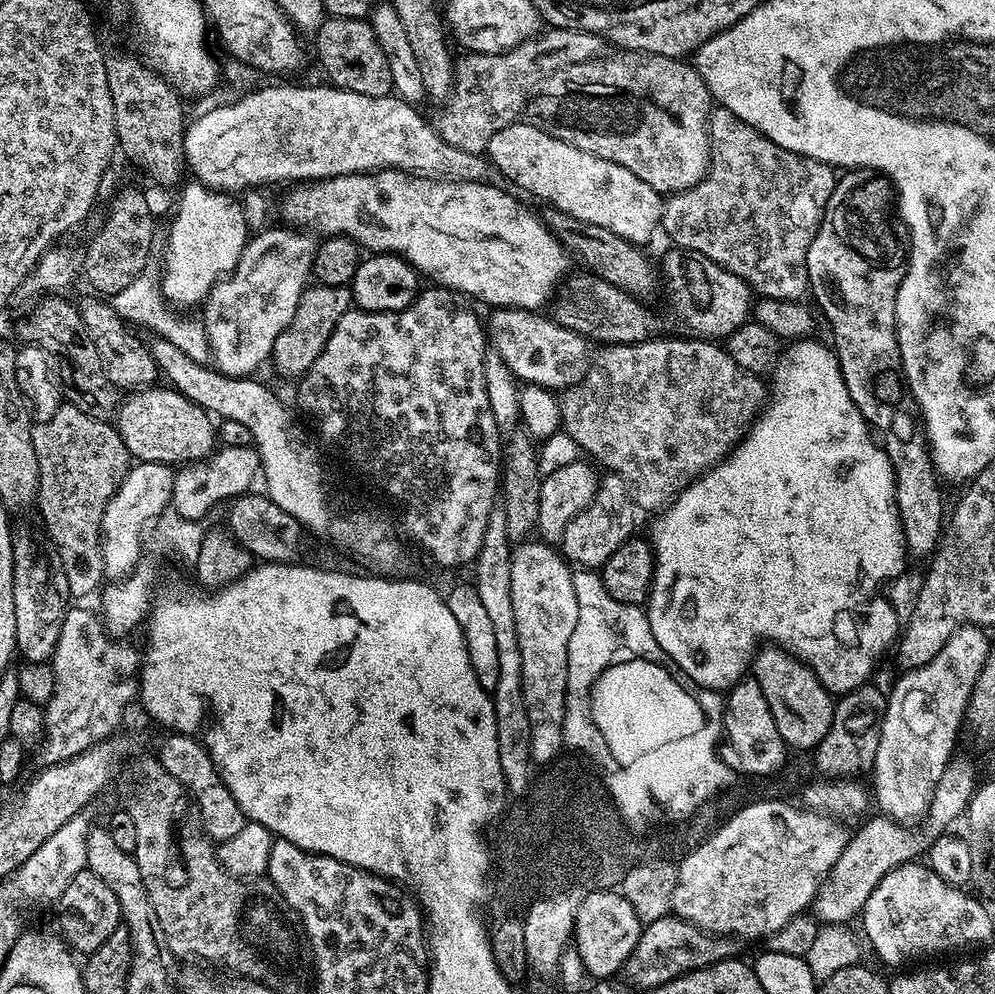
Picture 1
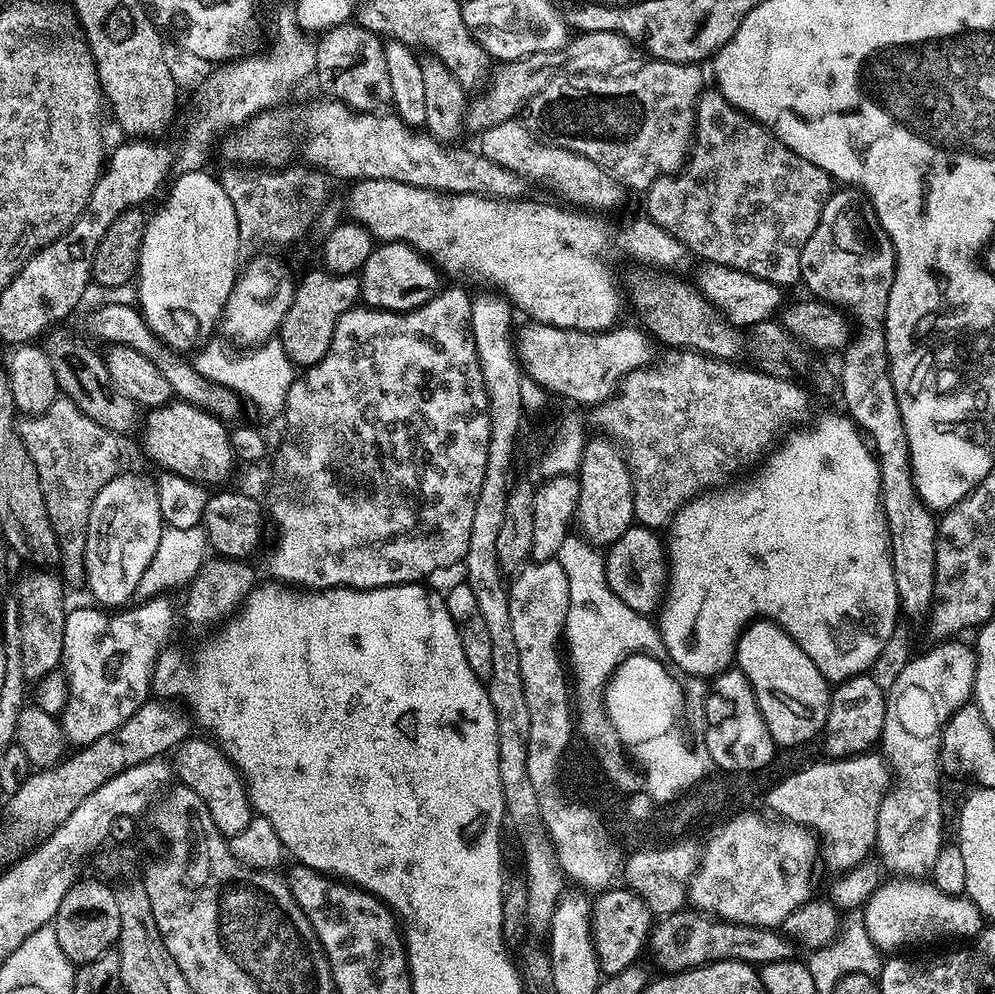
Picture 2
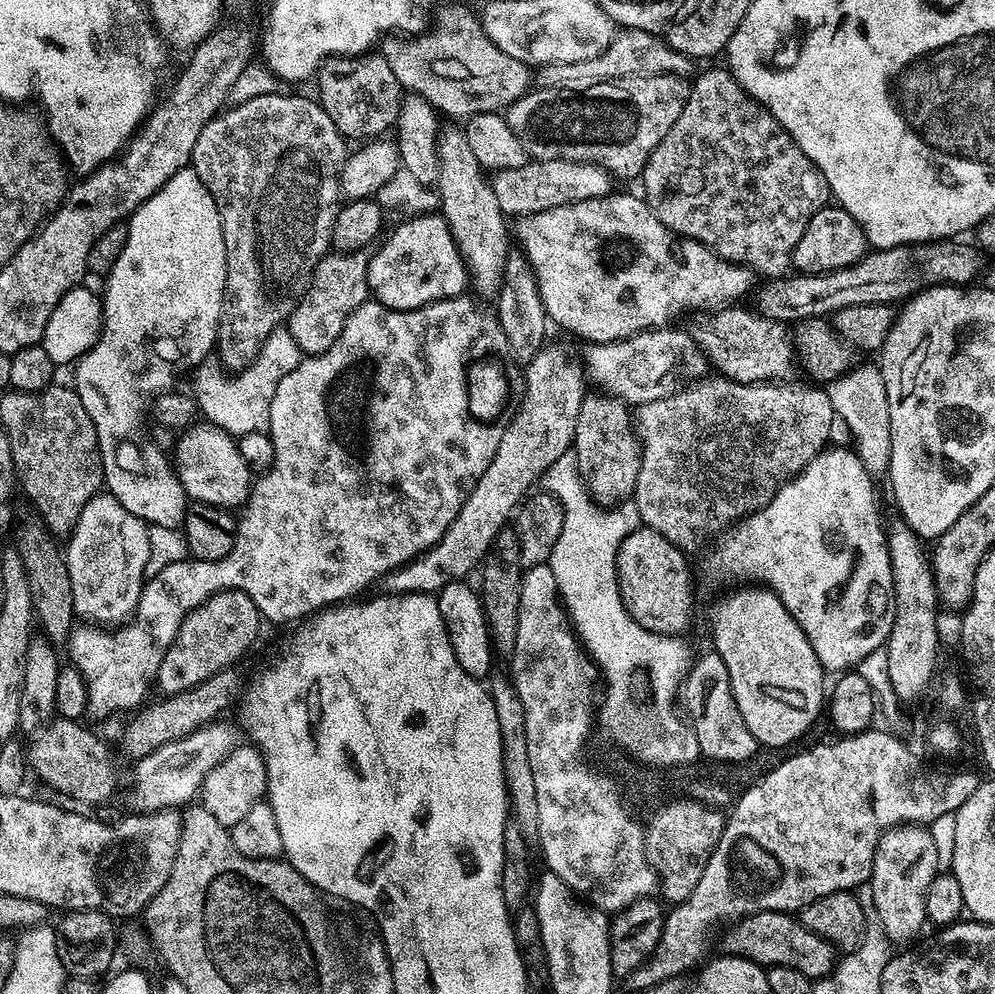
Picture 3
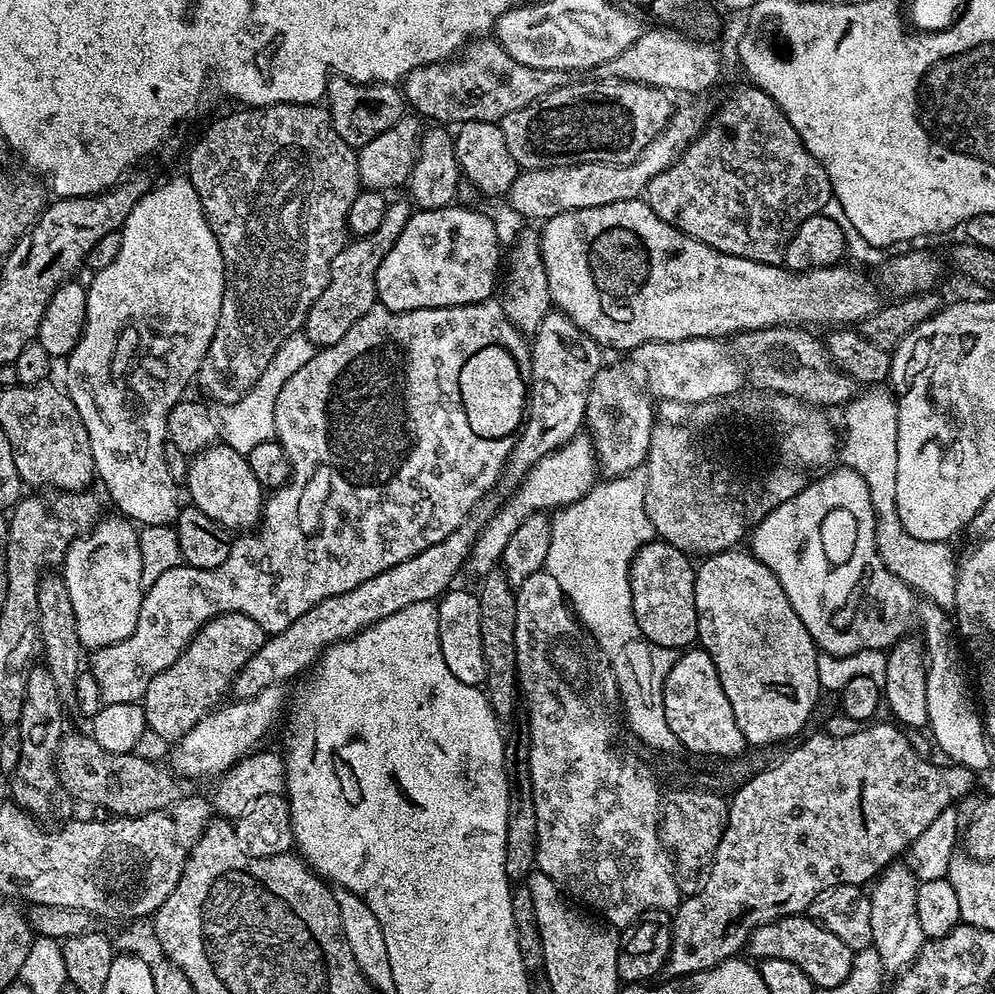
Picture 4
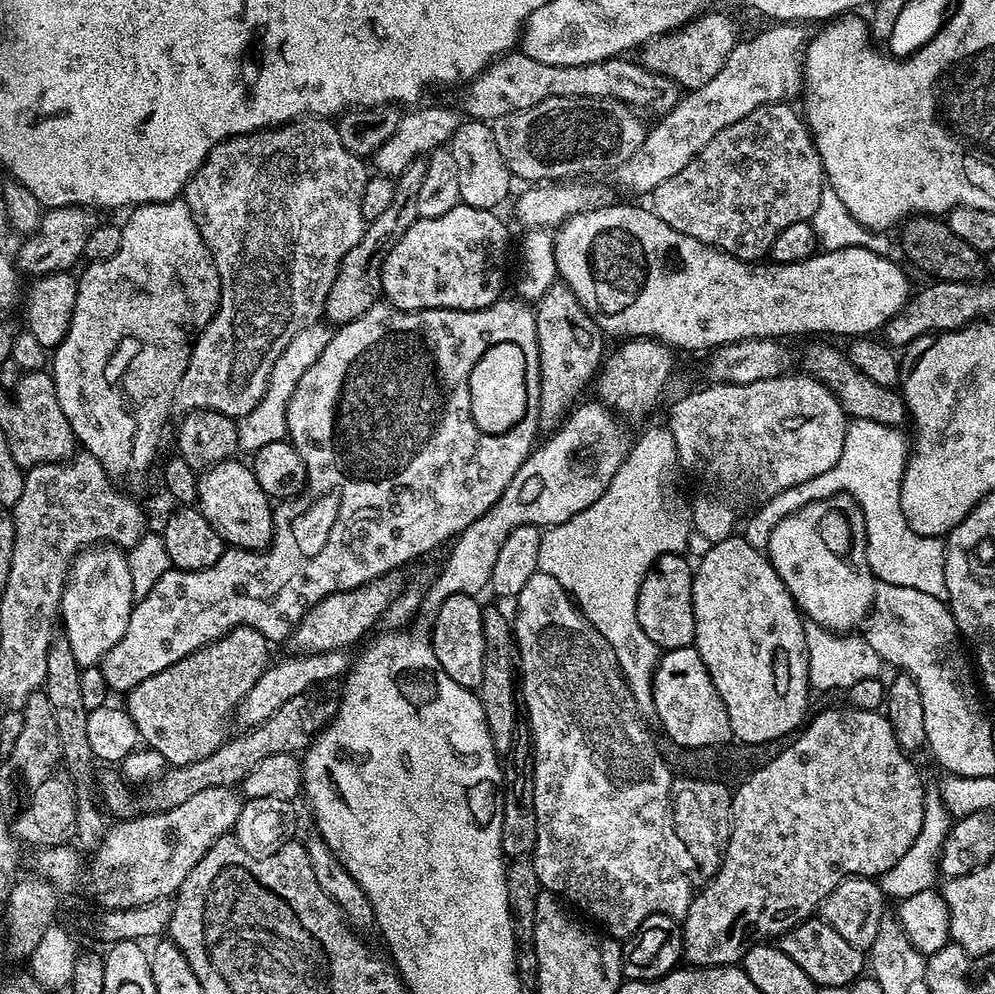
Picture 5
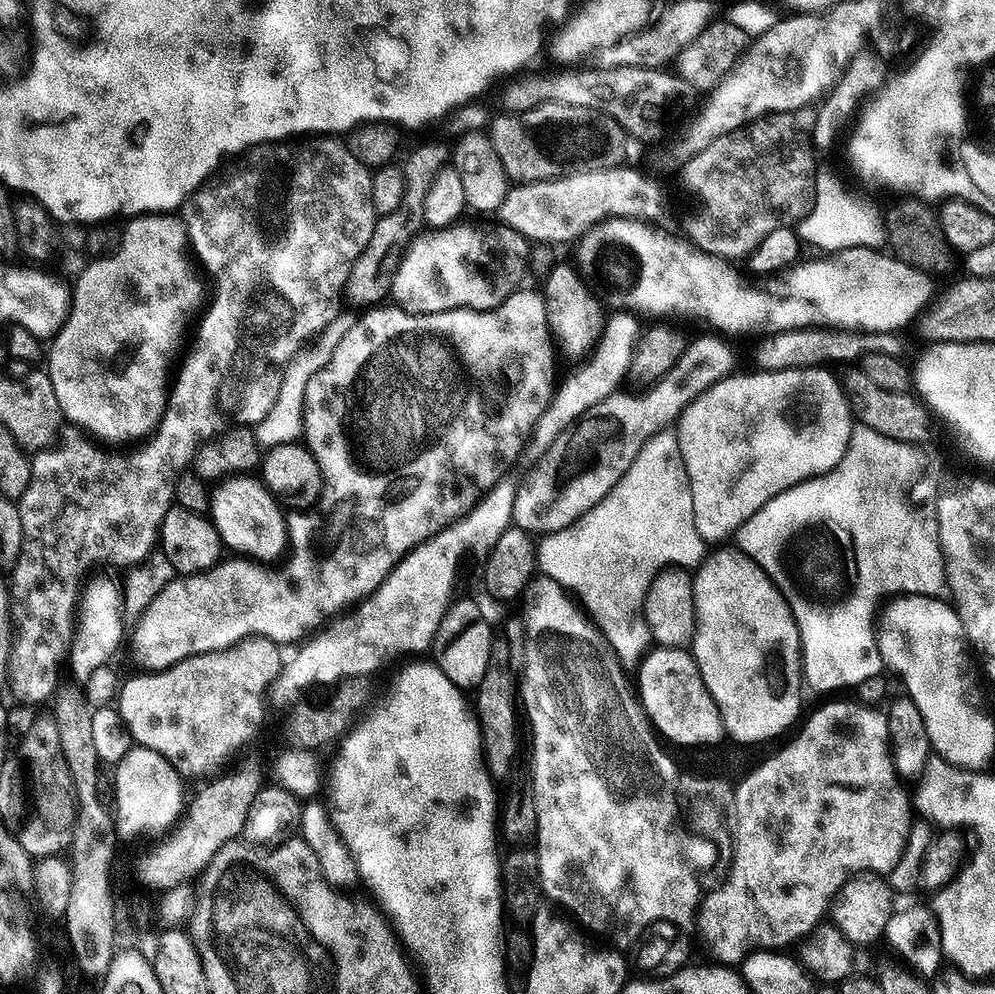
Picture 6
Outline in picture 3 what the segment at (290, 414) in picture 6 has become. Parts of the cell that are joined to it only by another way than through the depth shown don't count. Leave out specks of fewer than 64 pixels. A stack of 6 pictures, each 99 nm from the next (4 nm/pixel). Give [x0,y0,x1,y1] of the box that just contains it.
[190,326,301,438]

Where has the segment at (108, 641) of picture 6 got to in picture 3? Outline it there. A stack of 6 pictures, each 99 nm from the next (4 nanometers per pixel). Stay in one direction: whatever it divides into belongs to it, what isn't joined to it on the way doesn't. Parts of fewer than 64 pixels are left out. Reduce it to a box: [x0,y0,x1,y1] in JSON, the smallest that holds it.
[64,492,151,624]

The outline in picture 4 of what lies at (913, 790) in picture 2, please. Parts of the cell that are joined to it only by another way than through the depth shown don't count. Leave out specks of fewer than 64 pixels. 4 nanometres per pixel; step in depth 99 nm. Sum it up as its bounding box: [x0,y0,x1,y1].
[870,862,926,974]

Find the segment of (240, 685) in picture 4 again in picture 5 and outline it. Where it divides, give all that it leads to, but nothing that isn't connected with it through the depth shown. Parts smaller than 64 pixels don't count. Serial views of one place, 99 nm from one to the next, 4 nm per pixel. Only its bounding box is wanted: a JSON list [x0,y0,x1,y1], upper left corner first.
[290,571,405,654]

